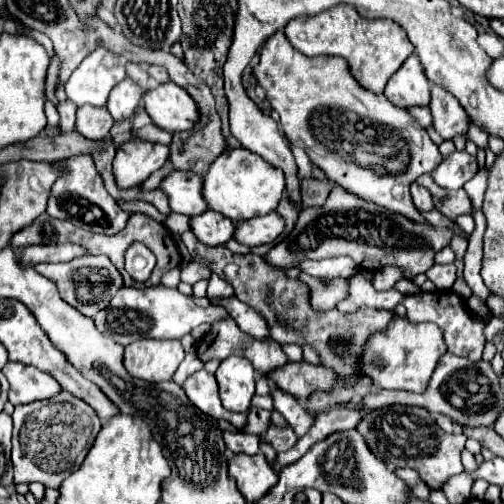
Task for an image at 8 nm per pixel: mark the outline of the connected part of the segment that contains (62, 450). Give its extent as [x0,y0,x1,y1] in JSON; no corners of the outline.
[13,392,101,488]

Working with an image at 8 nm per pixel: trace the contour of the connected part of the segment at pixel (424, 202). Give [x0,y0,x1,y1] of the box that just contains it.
[410,182,433,210]

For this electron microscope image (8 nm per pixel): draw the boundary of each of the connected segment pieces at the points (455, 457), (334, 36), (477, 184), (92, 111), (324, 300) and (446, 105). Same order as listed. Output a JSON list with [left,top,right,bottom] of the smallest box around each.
[[355,404,467,490],[285,4,415,94],[465,170,487,212],[77,106,113,140],[299,274,347,312],[431,88,469,140]]

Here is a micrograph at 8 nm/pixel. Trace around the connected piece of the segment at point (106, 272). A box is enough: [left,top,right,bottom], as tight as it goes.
[33,254,123,316]

